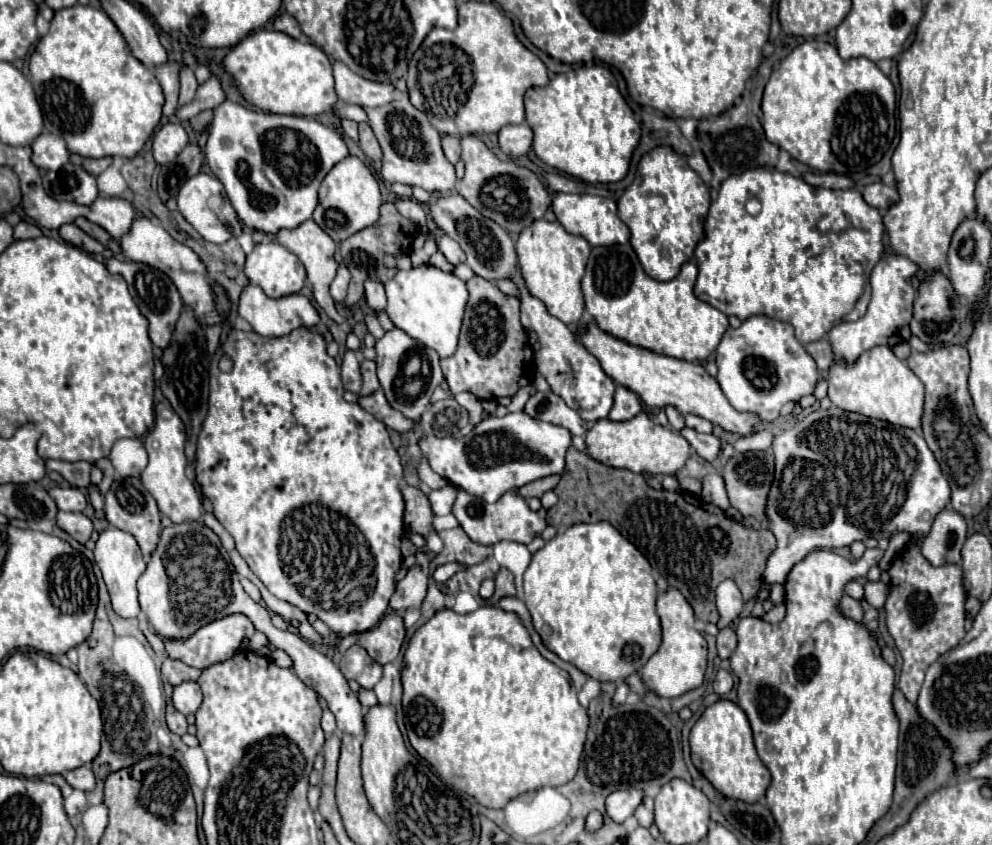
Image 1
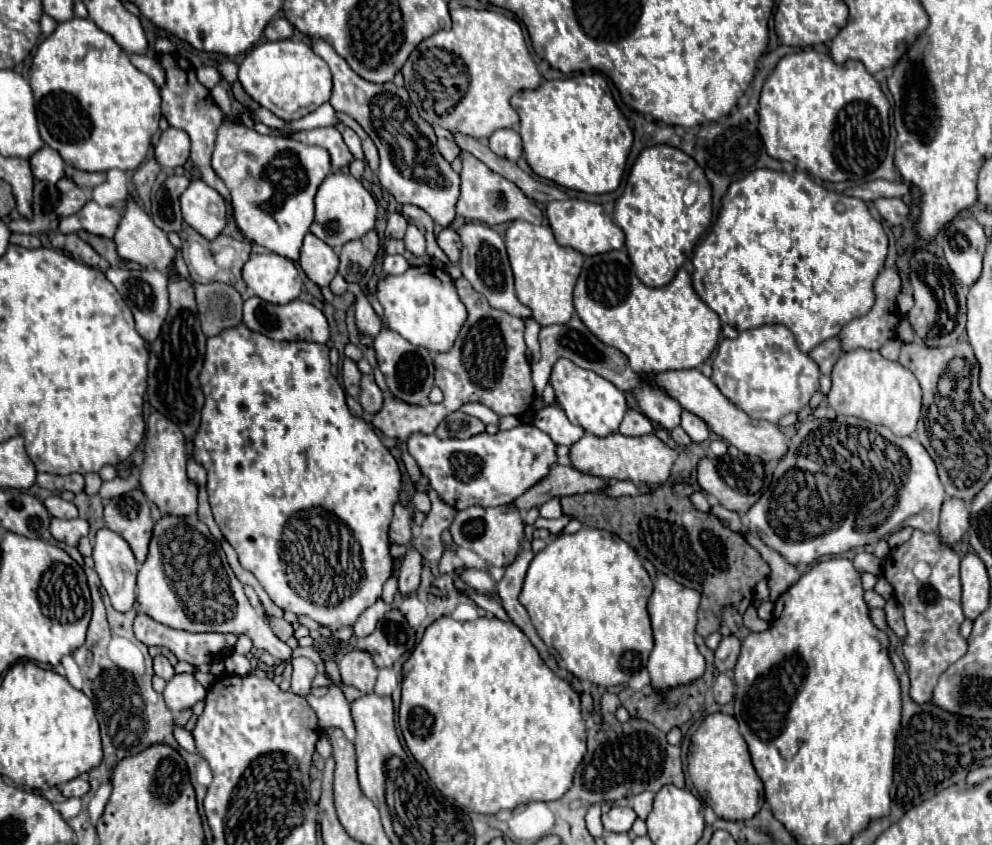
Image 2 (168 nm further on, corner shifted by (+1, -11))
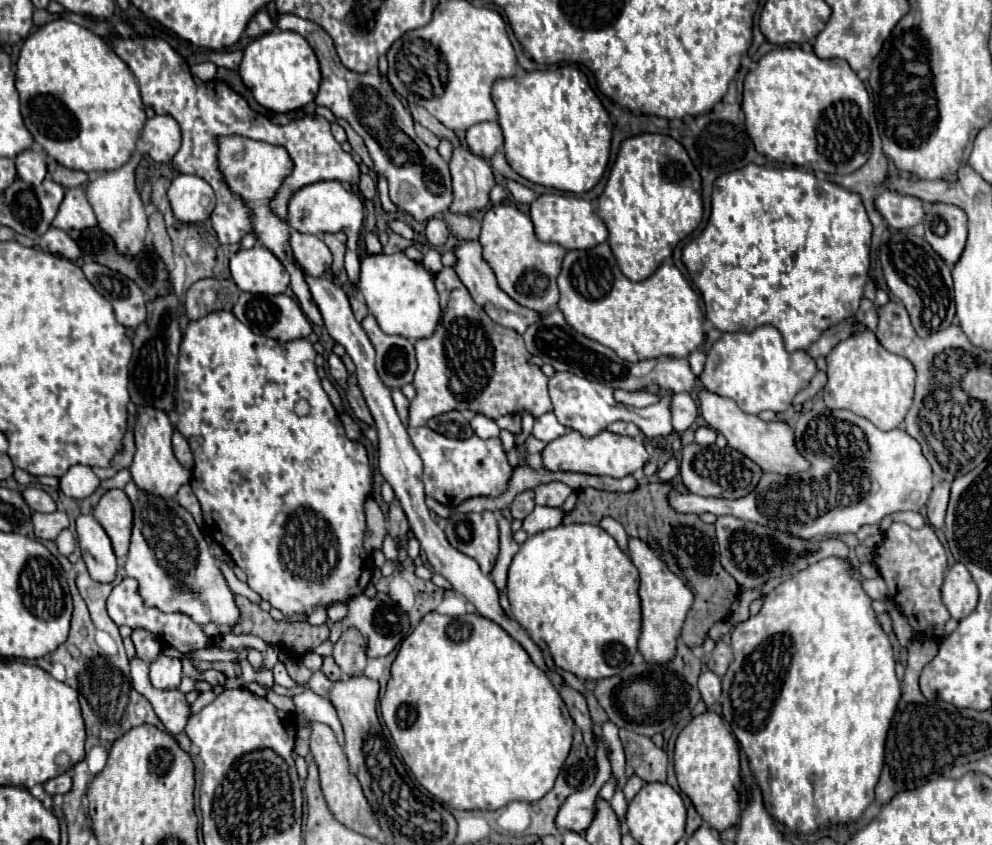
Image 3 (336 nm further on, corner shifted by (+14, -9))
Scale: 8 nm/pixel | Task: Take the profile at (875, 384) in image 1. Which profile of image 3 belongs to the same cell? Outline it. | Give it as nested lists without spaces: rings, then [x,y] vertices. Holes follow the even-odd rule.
[[[865,329],[861,335],[853,335],[841,341],[827,355],[827,383],[823,387],[823,401],[829,409],[847,409],[855,415],[869,419],[881,431],[897,429],[911,403],[915,387],[913,365],[899,355],[893,355],[881,347],[875,333]]]

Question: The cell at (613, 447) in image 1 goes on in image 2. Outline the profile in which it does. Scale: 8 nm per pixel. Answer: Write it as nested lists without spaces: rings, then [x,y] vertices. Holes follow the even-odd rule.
[[[614,433],[608,437],[584,435],[580,441],[576,441],[570,447],[570,459],[574,469],[602,479],[618,479],[618,481],[626,479],[626,481],[644,483],[644,485],[664,485],[676,461],[676,451],[664,445],[654,433],[642,435],[642,437],[626,437],[620,433]]]

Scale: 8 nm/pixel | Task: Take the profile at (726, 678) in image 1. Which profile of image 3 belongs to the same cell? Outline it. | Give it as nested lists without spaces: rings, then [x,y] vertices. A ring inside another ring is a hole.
[[[703,671],[699,677],[699,691],[707,705],[715,703],[721,695],[721,679],[711,671]]]

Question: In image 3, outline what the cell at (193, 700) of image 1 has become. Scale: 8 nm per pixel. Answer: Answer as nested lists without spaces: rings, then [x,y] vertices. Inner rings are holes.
[[[159,655],[151,663],[151,683],[159,691],[173,691],[179,689],[181,683],[181,661]]]

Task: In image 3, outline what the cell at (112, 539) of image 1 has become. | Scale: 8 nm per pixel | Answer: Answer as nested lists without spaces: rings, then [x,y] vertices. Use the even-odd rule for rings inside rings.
[[[79,515],[77,539],[91,579],[97,583],[113,583],[117,577],[117,557],[105,529],[91,515]]]

